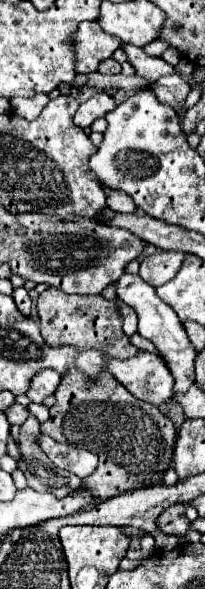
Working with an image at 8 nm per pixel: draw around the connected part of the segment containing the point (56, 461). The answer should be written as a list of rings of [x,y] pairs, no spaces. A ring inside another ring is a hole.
[[[39,435],[39,445],[55,467],[71,471],[79,479],[87,479],[97,469],[97,455],[83,447],[61,445],[55,439],[51,439],[49,435]]]

